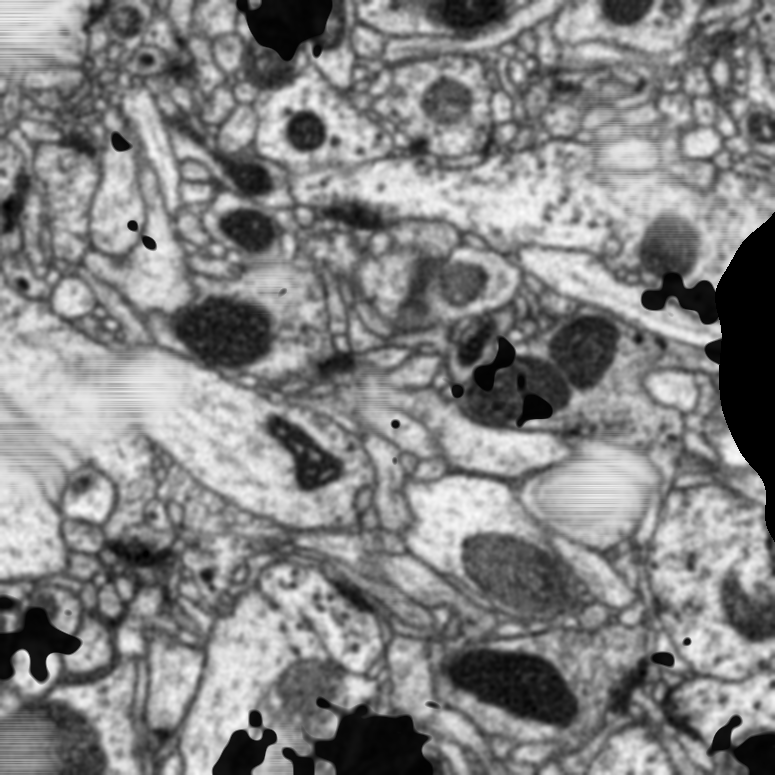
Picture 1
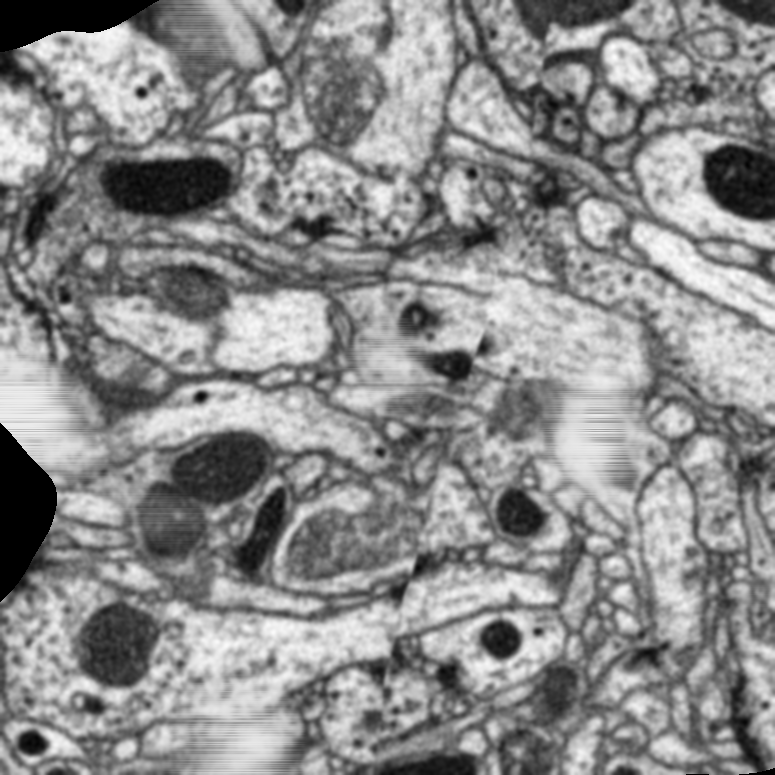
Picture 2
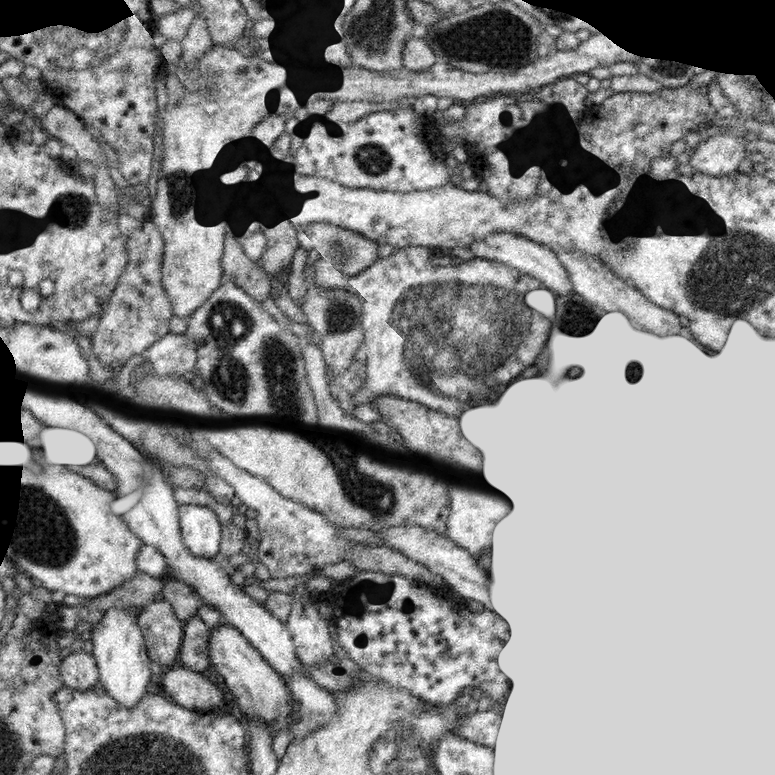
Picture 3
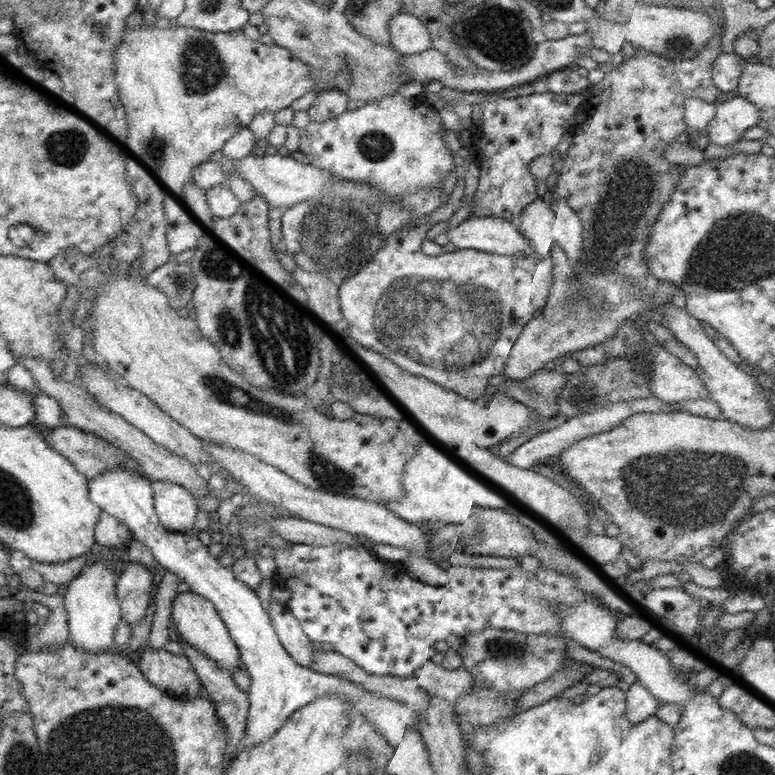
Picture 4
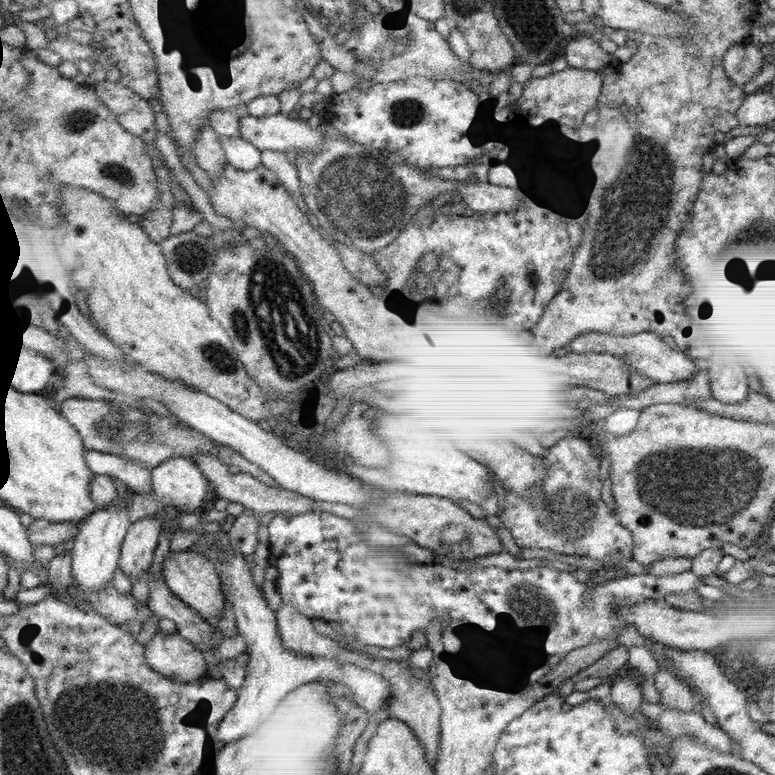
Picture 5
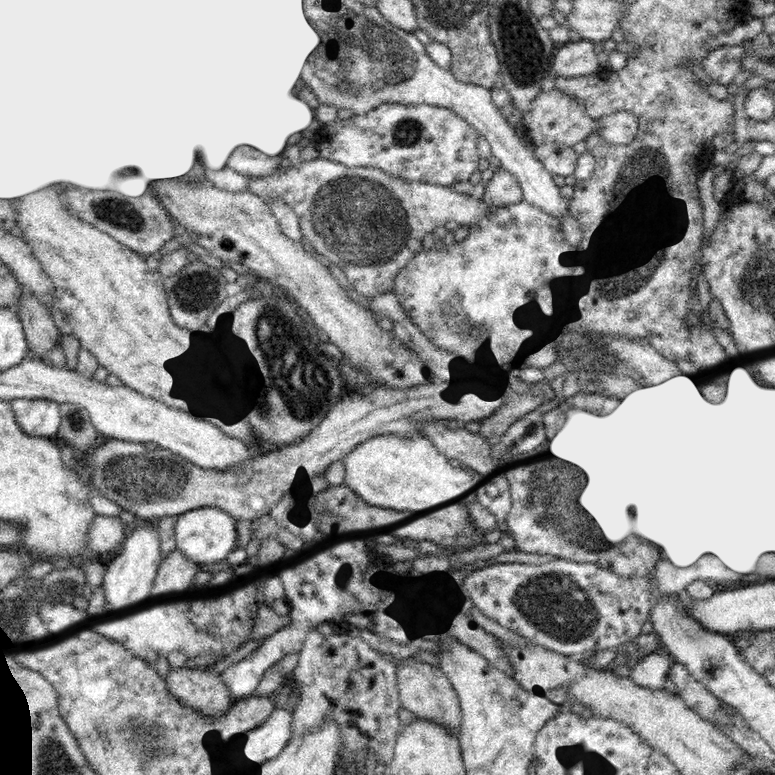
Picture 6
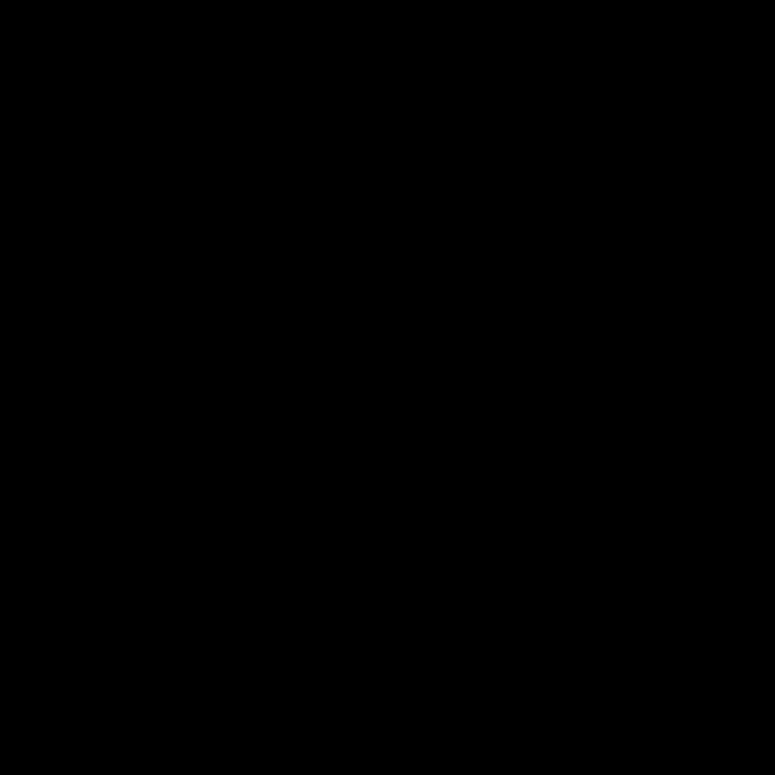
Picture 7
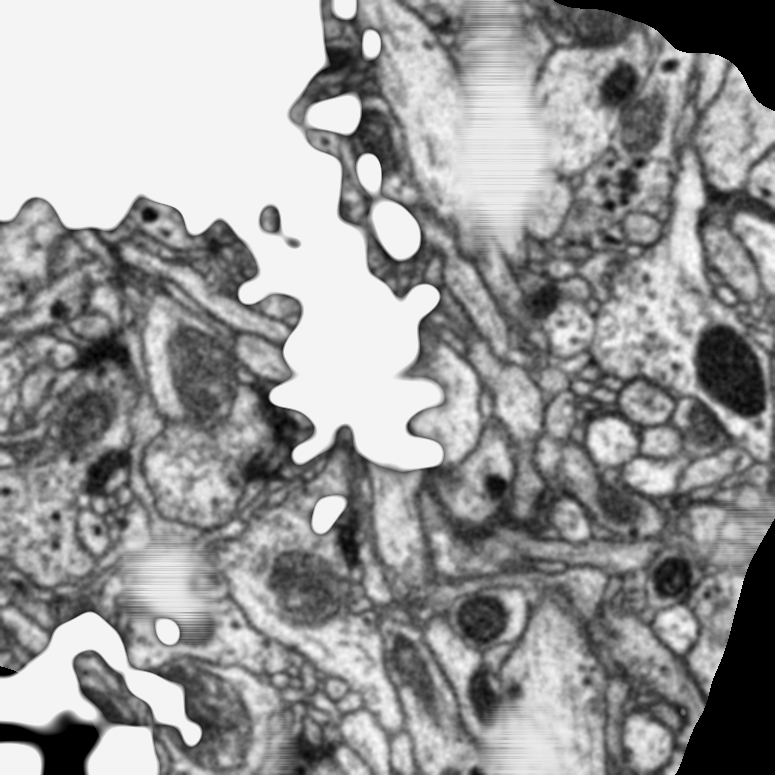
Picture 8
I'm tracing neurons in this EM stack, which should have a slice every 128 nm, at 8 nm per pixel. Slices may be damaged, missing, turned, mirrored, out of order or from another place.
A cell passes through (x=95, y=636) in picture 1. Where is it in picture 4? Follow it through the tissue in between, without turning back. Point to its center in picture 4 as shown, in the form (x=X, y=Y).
(x=173, y=675)

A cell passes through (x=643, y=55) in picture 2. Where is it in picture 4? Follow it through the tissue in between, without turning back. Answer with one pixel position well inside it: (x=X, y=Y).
(x=92, y=610)

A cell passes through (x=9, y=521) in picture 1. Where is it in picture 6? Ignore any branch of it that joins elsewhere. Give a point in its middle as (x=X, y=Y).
(x=20, y=479)

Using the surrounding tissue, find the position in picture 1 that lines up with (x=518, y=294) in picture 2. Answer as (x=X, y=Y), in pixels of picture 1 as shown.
(x=199, y=454)

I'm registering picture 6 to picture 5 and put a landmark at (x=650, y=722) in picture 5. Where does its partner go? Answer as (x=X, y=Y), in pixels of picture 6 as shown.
(x=679, y=713)

